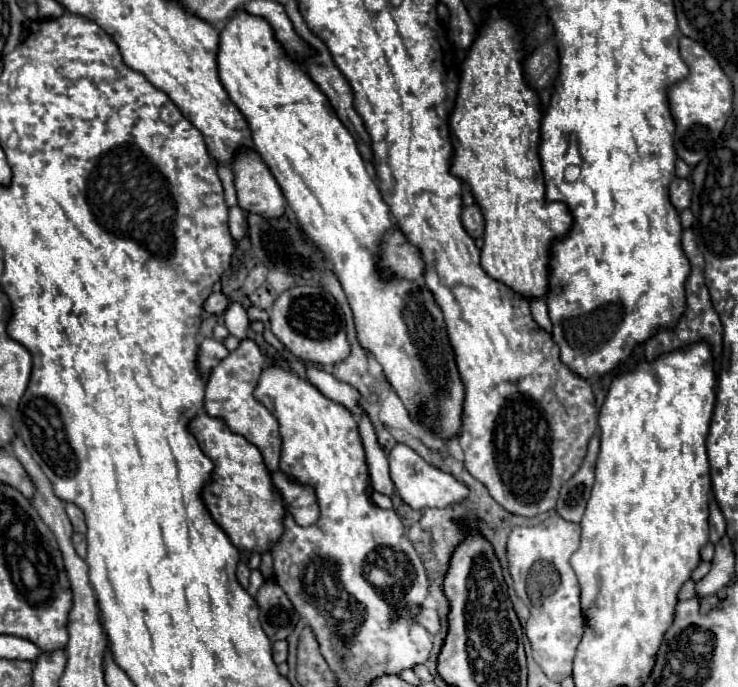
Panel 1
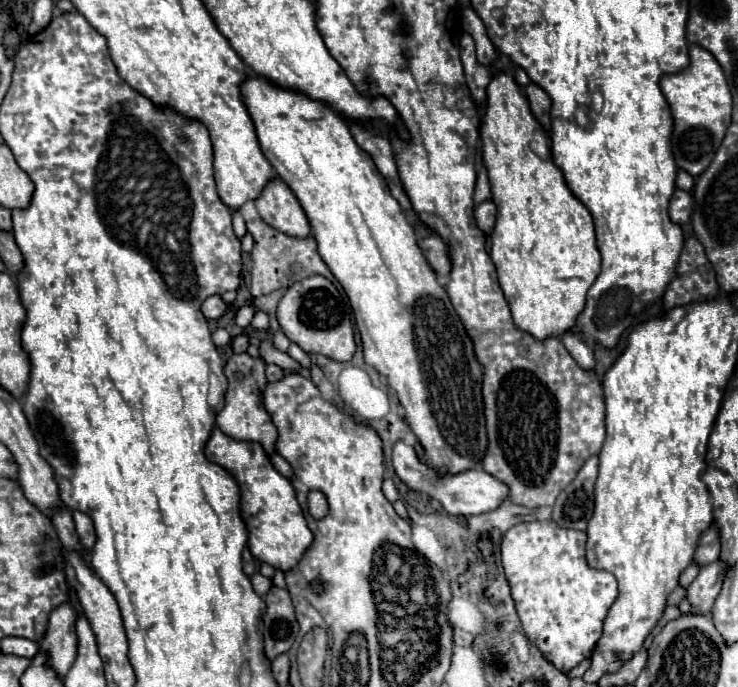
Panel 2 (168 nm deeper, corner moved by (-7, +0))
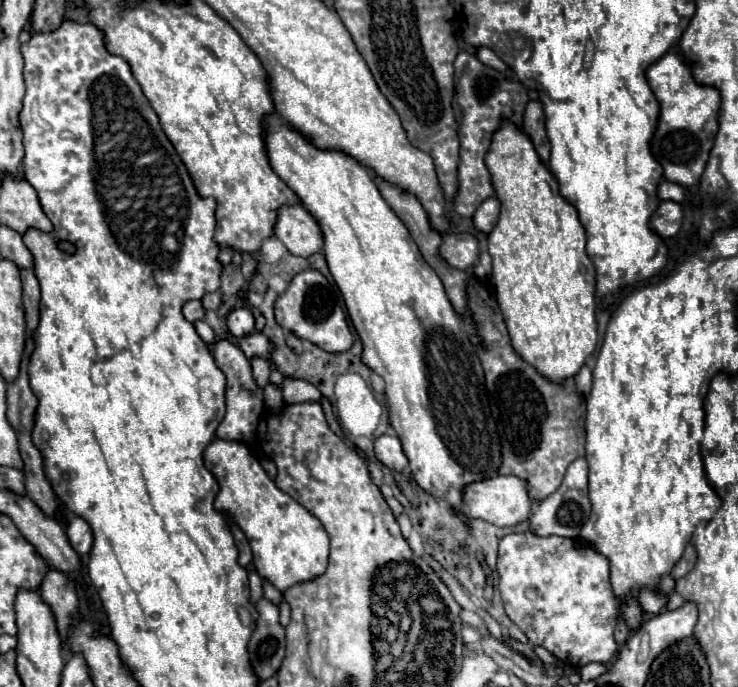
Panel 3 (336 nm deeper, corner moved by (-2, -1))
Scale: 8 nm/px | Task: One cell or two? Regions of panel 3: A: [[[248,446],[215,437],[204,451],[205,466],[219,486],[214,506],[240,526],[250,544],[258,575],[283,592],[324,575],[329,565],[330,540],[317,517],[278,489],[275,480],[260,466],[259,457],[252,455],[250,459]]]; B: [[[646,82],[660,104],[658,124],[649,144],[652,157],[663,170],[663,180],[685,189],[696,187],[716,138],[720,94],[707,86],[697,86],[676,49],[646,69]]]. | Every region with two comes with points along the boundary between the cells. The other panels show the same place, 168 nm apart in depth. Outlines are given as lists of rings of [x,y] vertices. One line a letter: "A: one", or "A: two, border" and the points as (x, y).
A: one
B: one

